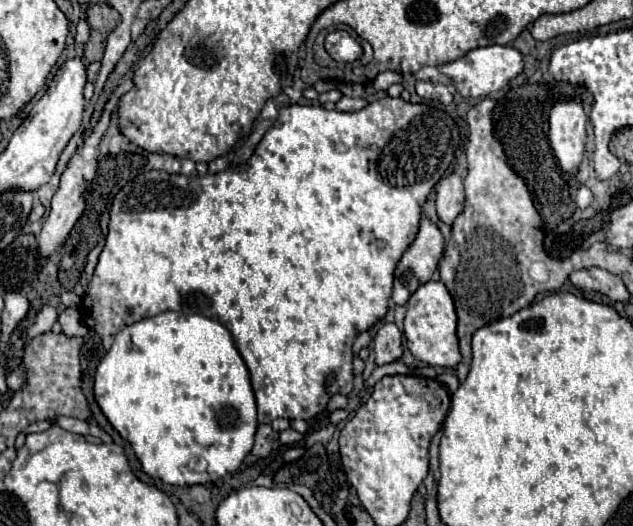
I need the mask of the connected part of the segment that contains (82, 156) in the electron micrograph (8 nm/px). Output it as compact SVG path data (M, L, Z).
M125 76L125 78L121 80L121 84L117 86L117 90L115 90L115 92L111 94L111 98L107 100L105 110L103 110L99 122L93 126L91 134L85 138L85 142L83 142L83 144L75 150L75 154L69 158L67 168L65 168L63 174L61 174L61 186L59 186L57 194L53 196L51 212L49 212L49 214L45 216L45 220L43 220L43 230L41 230L41 236L39 236L39 250L41 250L43 256L53 254L53 252L65 242L65 238L67 238L69 232L71 232L71 228L75 226L75 222L77 222L79 216L83 214L83 210L85 210L85 192L89 190L89 186L91 186L91 182L95 180L95 174L97 174L97 156L99 156L101 138L103 138L103 134L107 132L107 128L109 128L109 120L111 120L113 110L117 108L119 98L121 98L125 92L129 92L131 88L133 88L133 80L131 80L131 76Z

